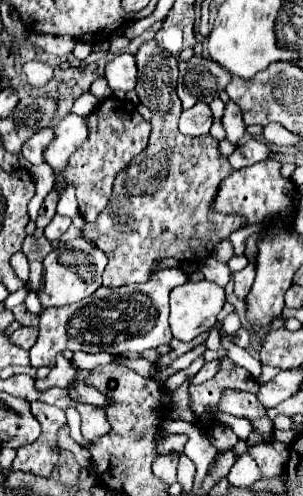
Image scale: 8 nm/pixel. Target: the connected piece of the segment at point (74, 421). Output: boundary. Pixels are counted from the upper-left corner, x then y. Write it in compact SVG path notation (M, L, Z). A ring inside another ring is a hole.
M69 407L65 410L65 413L70 428L71 438L84 447L88 446L89 442L86 441L81 434L81 418L77 409Z

